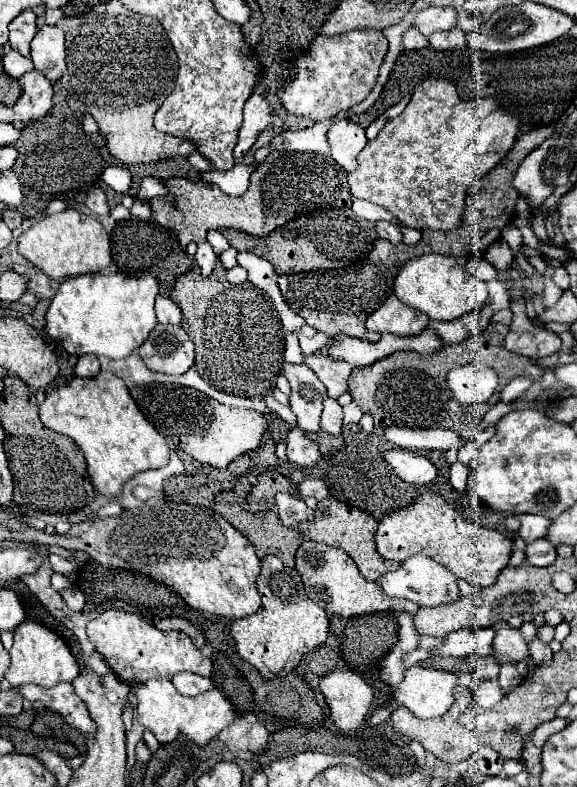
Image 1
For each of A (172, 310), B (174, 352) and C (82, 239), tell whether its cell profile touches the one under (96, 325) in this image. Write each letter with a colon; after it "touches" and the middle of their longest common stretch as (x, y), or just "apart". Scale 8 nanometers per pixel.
A: touches (154, 308)
B: touches (147, 337)
C: touches (81, 274)

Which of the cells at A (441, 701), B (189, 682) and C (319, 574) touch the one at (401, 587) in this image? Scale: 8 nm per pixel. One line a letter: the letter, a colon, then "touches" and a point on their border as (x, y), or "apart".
A: apart
B: apart
C: touches (396, 596)

